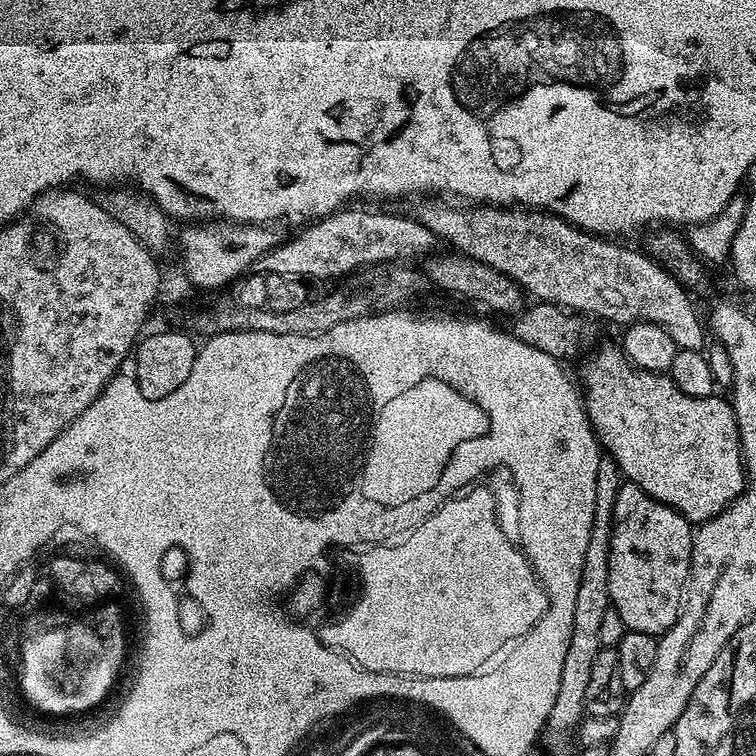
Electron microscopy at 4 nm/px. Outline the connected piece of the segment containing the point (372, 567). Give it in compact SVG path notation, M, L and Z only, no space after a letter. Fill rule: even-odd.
M473 487L473 492L457 495L449 499L444 505L433 513L416 530L407 533L403 544L389 543L387 546L368 546L363 549L364 553L359 553L355 557L360 568L364 568L364 584L368 584L368 592L364 592L364 600L360 600L360 608L344 620L344 624L336 624L336 628L324 628L324 640L328 644L336 644L336 648L348 648L356 660L364 660L368 668L408 668L408 672L432 672L432 676L455 676L457 673L470 672L484 660L493 649L503 644L508 637L519 635L524 631L536 616L540 615L540 610L544 607L544 599L540 596L543 587L536 577L536 572L529 564L527 556L515 543L508 541L506 533L500 529L500 524L496 518L496 500L484 488Z

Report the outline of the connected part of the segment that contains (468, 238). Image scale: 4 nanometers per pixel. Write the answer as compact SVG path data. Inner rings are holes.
M424 204L418 213L421 224L441 241L453 244L457 253L490 266L495 272L506 274L523 287L529 297L546 304L559 304L565 310L589 317L601 316L612 324L629 326L636 321L654 323L670 334L679 349L701 351L705 347L706 324L692 305L689 289L681 284L663 264L643 251L623 248L623 243L597 238L583 228L568 223L560 216L529 214L524 210L509 210L504 206L472 206L469 212L447 208L444 204Z

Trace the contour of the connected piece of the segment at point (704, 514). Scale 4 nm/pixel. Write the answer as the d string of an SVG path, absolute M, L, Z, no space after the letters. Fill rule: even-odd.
M604 344L580 372L582 403L601 449L617 464L625 481L637 484L658 502L681 512L699 526L722 514L744 492L746 473L740 454L738 422L731 403L720 394L694 398L674 386L671 375L637 368L615 344Z

